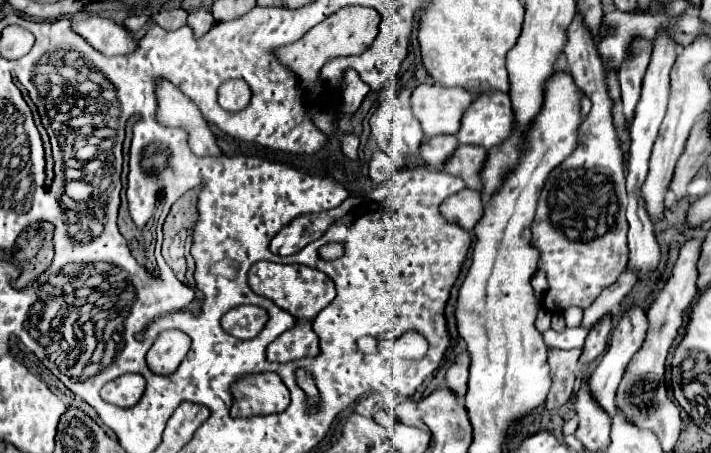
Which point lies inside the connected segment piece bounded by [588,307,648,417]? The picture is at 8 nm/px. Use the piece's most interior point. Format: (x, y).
(629, 333)

